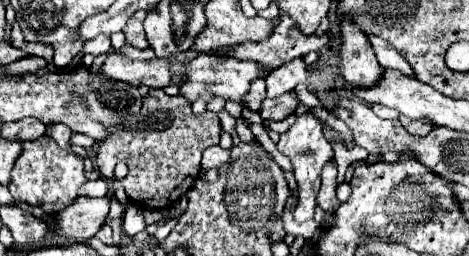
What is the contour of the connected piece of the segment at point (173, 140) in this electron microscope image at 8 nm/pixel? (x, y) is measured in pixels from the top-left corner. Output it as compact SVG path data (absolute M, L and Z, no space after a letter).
M149 90L143 96L141 112L139 116L127 118L127 124L123 128L111 128L109 136L99 142L97 152L95 152L95 164L101 176L113 180L113 170L117 162L125 162L129 166L129 174L121 178L121 184L125 188L127 198L143 208L159 210L159 208L169 208L179 200L197 180L201 172L201 154L205 148L219 144L221 138L221 126L219 118L215 112L205 110L203 114L193 114L191 104L183 100L183 96L167 96L163 90Z

